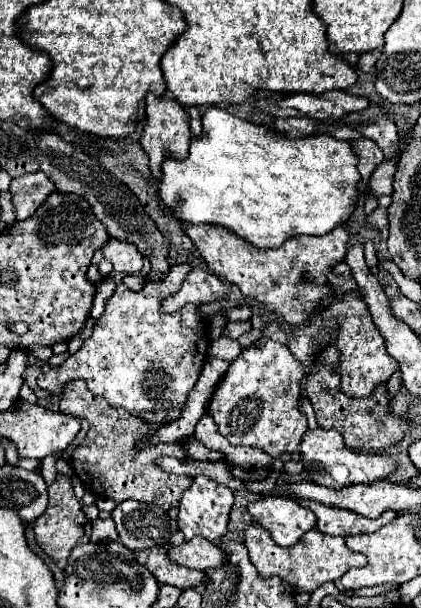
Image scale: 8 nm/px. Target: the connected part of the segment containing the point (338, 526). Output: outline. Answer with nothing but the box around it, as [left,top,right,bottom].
[296,499,396,537]

